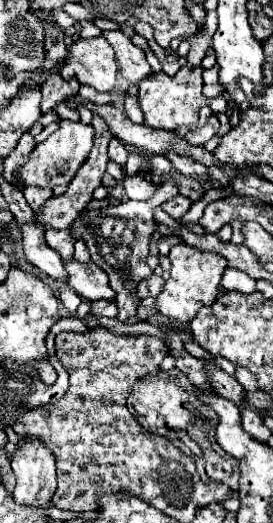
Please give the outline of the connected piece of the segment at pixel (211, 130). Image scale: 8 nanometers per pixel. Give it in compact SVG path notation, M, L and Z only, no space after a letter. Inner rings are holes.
M212 115L204 127L194 129L194 131L188 131L184 139L186 139L190 145L204 145L208 139L212 139L212 137L218 133L218 129L220 129L220 121L216 119L216 115Z

